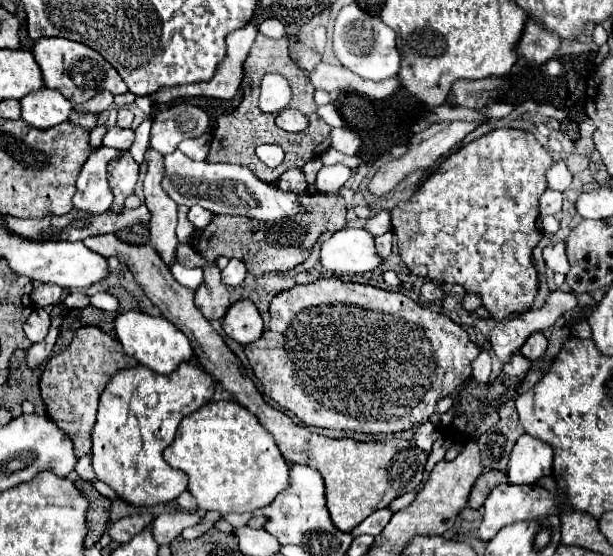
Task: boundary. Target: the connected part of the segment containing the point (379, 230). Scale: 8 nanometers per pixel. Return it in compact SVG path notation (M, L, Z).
M379 211L371 221L369 221L369 227L365 227L371 235L383 235L387 231L391 231L391 215L389 211Z

